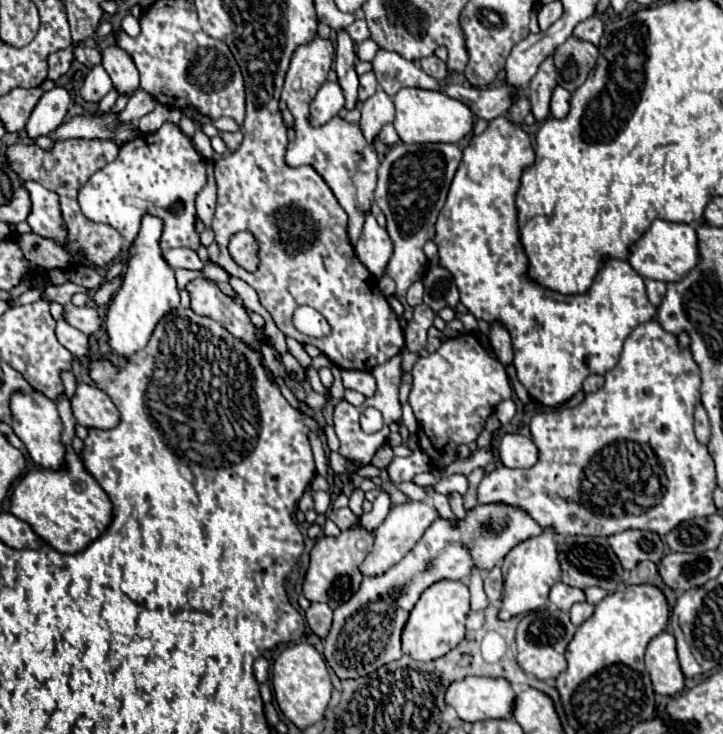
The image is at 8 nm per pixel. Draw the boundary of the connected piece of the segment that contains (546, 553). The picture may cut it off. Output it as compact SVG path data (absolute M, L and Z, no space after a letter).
M545 528L541 536L529 538L527 542L521 542L519 546L515 546L507 554L507 558L503 558L501 570L503 570L503 600L499 608L499 620L509 620L513 616L539 610L547 602L549 588L561 578L553 530Z

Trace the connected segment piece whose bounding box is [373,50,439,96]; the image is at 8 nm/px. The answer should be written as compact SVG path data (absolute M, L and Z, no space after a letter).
M379 50L373 60L373 72L377 76L379 86L389 96L395 96L405 86L439 90L439 80L427 76L415 62L409 62L395 52Z

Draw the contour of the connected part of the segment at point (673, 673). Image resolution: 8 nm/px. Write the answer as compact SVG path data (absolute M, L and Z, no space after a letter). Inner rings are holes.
M661 632L649 642L645 650L645 668L657 694L675 696L685 688L685 678L675 652L675 638L671 632Z

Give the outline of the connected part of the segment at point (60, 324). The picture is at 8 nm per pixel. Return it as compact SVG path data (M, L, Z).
M57 320L57 328L55 328L57 340L75 356L85 356L87 354L87 336L83 332L79 332L77 328L69 326L65 320Z

